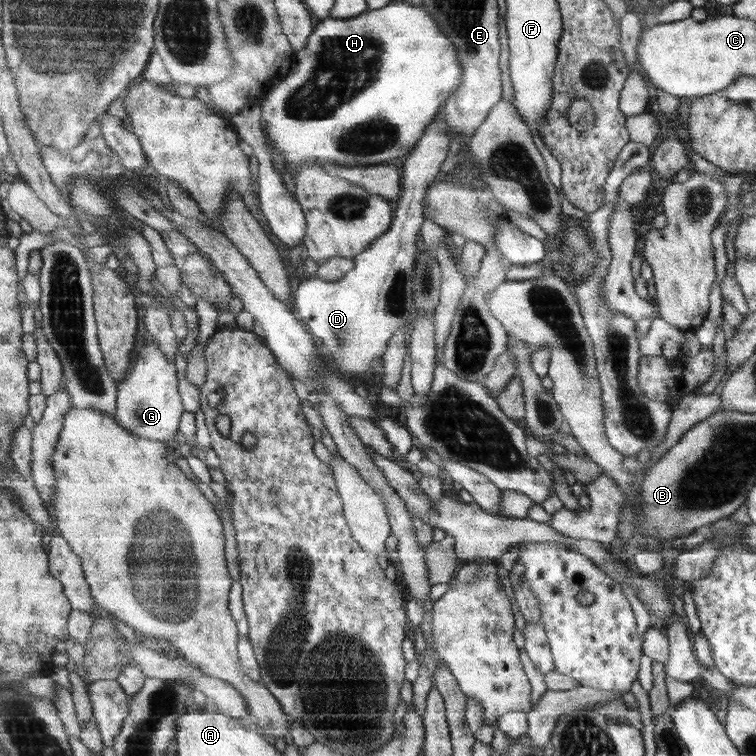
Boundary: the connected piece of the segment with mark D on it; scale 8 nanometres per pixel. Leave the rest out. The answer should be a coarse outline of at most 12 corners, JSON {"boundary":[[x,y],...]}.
{"boundary":[[444,111],[401,168],[392,228],[293,314],[363,380],[418,316],[417,236],[449,156]]}

